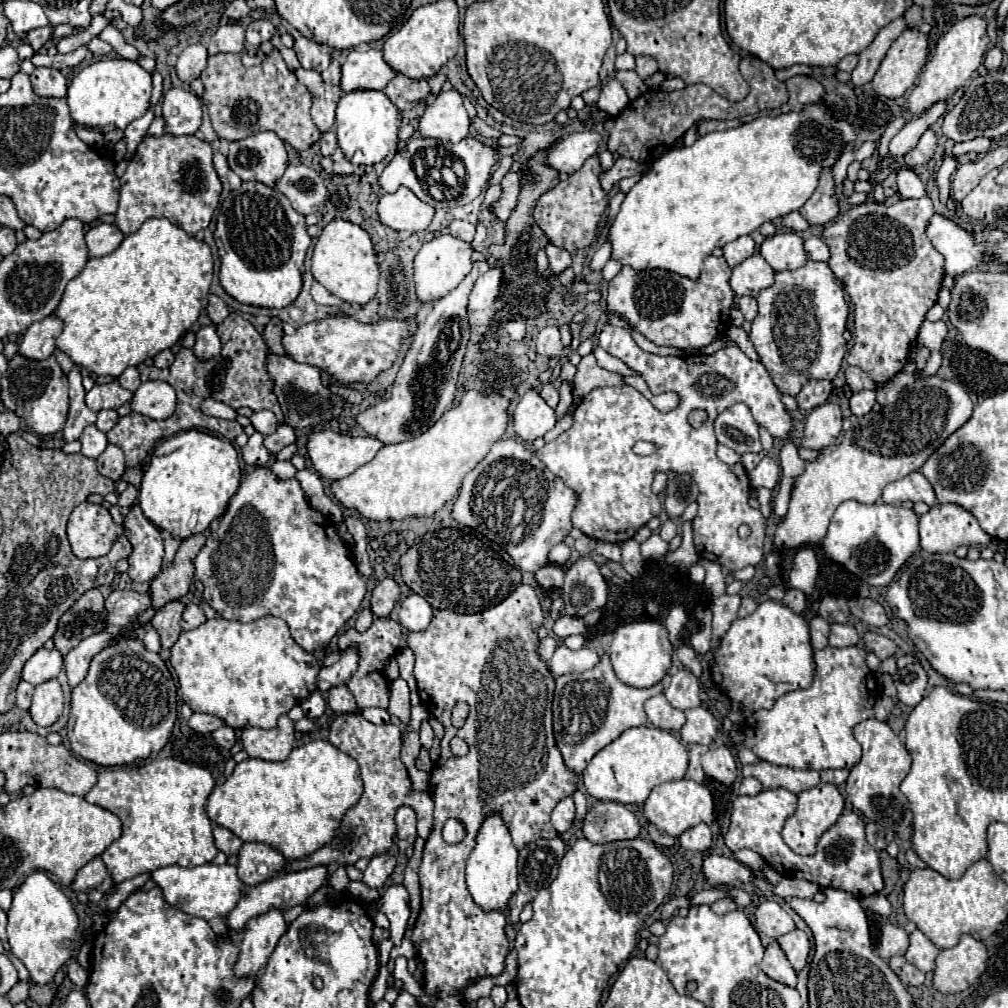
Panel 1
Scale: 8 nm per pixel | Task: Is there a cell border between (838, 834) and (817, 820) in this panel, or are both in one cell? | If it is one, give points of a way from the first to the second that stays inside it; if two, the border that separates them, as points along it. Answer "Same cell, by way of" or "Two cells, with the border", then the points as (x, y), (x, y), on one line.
Two cells, with the border (791, 850), (802, 856), (814, 855), (820, 838), (834, 826), (840, 819), (843, 811), (847, 809)

